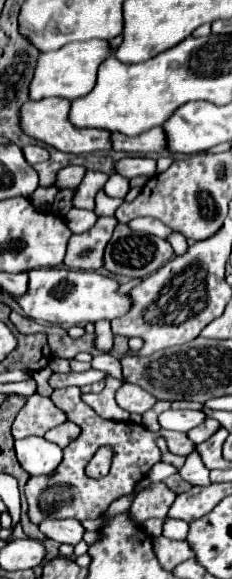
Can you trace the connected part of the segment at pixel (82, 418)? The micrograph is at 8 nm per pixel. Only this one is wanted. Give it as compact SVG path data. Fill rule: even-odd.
M65 387L65 389L55 389L51 395L51 401L65 411L69 421L77 423L81 427L81 435L69 443L63 449L63 461L59 467L49 473L49 475L33 475L29 477L25 485L25 495L29 503L29 519L33 523L41 523L45 519L97 519L103 515L103 511L119 497L129 495L135 485L147 477L149 469L159 461L159 447L157 439L163 437L167 441L167 447L175 455L189 455L193 451L193 443L187 439L185 433L179 431L149 431L139 423L133 421L109 421L99 417L83 399L81 399L81 389L79 387ZM101 445L111 445L115 451L111 471L103 479L91 479L85 475L85 467L95 455L95 451Z

